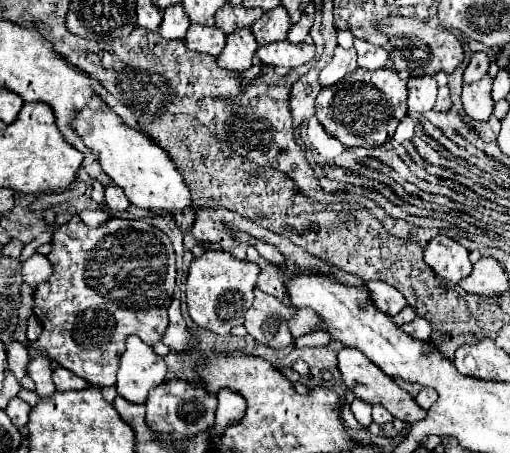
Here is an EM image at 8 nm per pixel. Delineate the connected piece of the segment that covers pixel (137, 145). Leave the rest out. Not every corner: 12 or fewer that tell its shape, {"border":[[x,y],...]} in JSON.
{"border":[[93,96],[71,126],[133,206],[191,192],[167,152]]}

